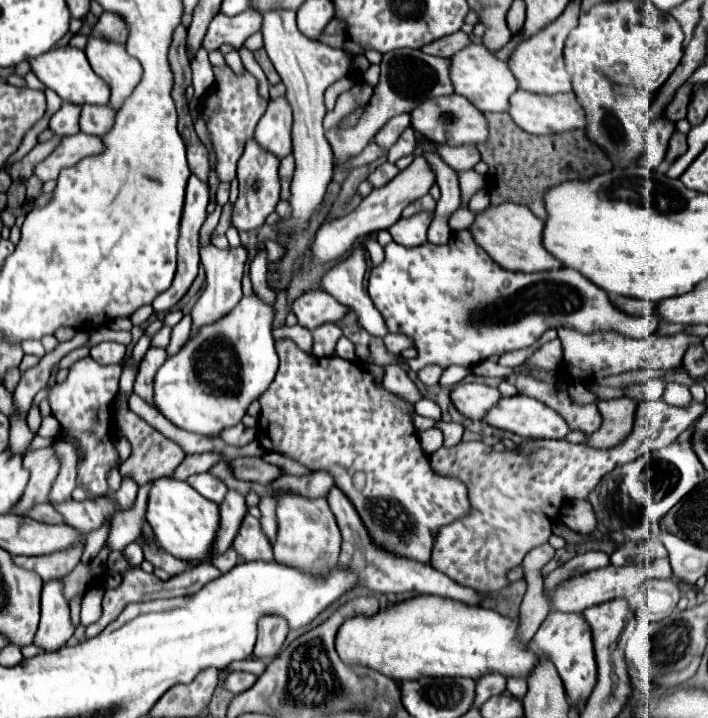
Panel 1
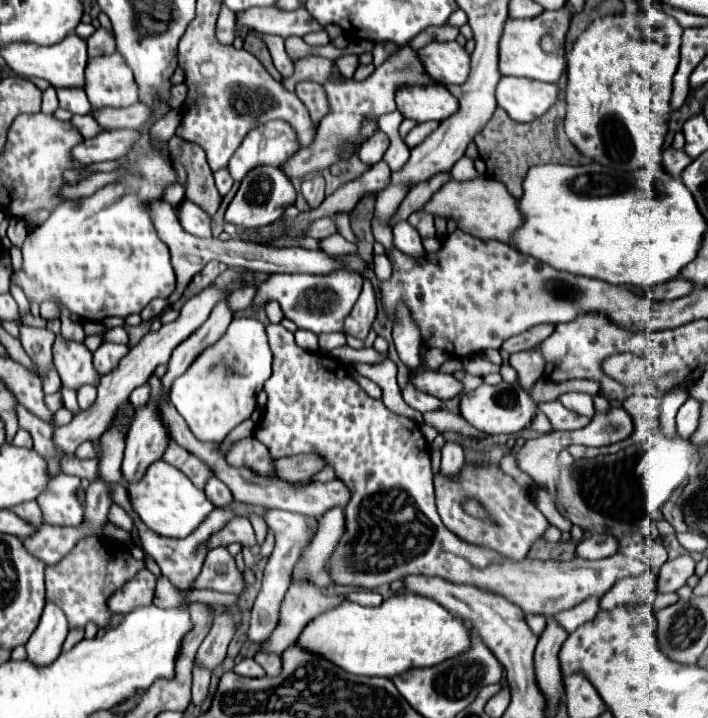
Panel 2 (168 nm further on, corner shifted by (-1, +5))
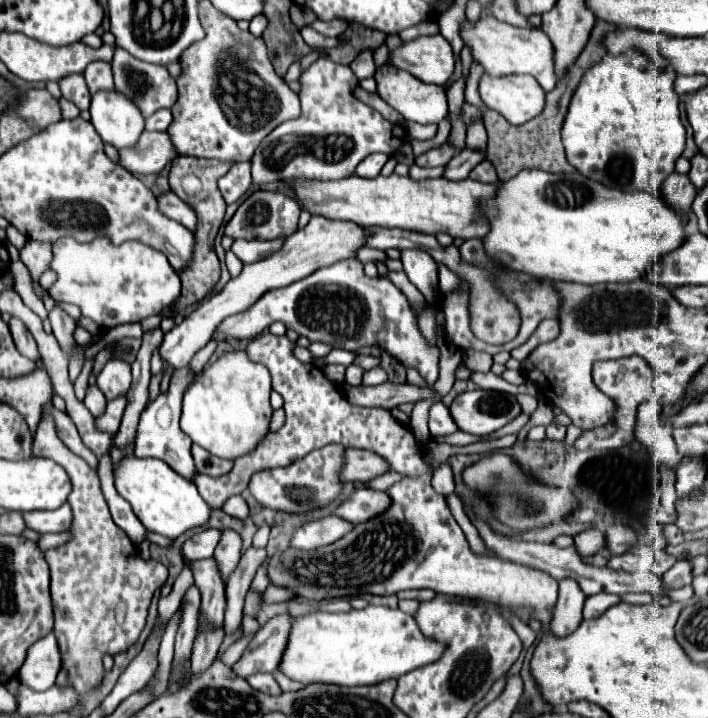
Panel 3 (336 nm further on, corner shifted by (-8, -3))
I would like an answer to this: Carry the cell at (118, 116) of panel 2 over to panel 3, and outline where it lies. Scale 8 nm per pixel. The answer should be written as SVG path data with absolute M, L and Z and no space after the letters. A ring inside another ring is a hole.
M160 109L152 117L146 119L146 129L148 131L166 131L170 123L172 123L172 111L170 109Z

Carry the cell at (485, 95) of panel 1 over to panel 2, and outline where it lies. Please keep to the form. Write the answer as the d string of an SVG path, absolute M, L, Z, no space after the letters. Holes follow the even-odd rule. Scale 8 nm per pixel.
M457 41L429 43L419 49L419 57L425 63L427 73L443 85L461 85L469 77L471 55Z

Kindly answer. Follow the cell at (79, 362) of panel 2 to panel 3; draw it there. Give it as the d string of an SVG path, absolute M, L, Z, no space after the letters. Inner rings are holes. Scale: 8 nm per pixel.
M54 305L54 309L48 313L48 319L52 323L52 333L58 339L62 351L70 353L70 347L74 345L72 333L76 329L76 321L64 309L60 309L58 305Z

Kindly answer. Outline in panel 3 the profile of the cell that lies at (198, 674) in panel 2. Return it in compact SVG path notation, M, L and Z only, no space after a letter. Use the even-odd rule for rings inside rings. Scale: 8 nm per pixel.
M198 625L198 633L192 647L192 673L202 673L204 669L210 667L210 663L218 655L222 641L224 641L224 629L208 631L208 635L200 635L200 625Z

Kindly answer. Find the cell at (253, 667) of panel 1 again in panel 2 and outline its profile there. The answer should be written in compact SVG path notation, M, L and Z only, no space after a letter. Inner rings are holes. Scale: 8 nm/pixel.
M255 653L255 661L265 669L267 675L277 675L281 671L281 657L277 653Z

